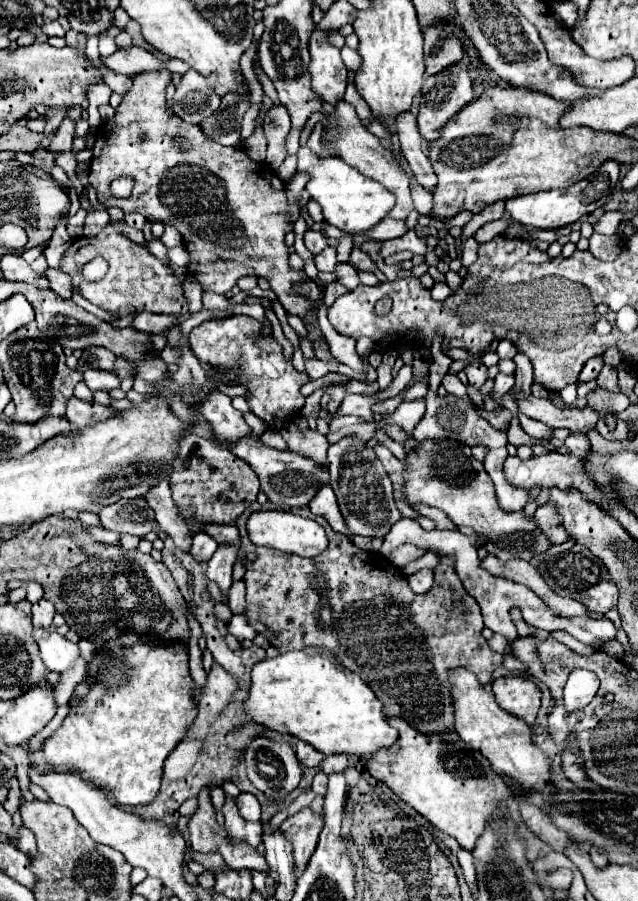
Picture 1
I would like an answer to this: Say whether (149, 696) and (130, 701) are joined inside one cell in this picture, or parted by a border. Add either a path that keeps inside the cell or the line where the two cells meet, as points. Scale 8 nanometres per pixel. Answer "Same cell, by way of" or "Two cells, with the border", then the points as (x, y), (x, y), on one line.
Same cell, by way of (139, 693)

